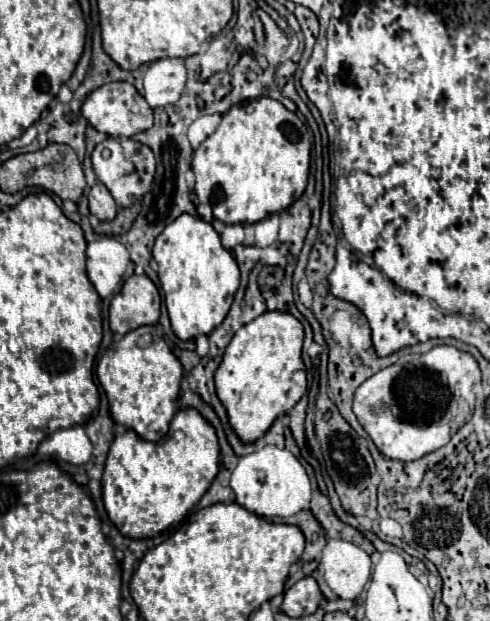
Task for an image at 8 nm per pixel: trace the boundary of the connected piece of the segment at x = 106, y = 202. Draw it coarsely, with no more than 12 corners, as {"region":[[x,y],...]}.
{"region":[[102,182],[90,188],[90,212],[112,220],[116,202]]}

